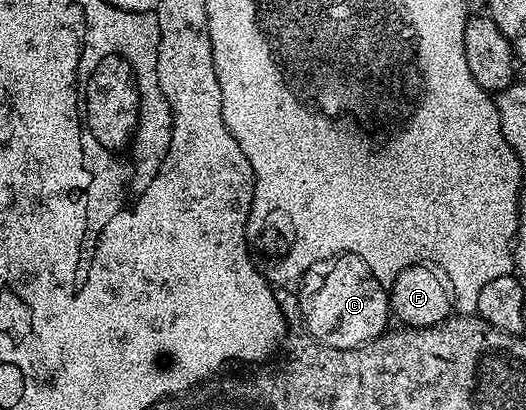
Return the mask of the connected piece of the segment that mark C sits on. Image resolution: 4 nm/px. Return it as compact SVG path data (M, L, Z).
M342 253L323 260L296 280L300 292L324 291L323 295L309 295L300 301L303 321L311 325L315 332L314 340L318 344L327 345L331 349L359 349L382 337L388 328L387 317L389 319L392 316L388 294L394 281L380 279L365 259L352 253Z

